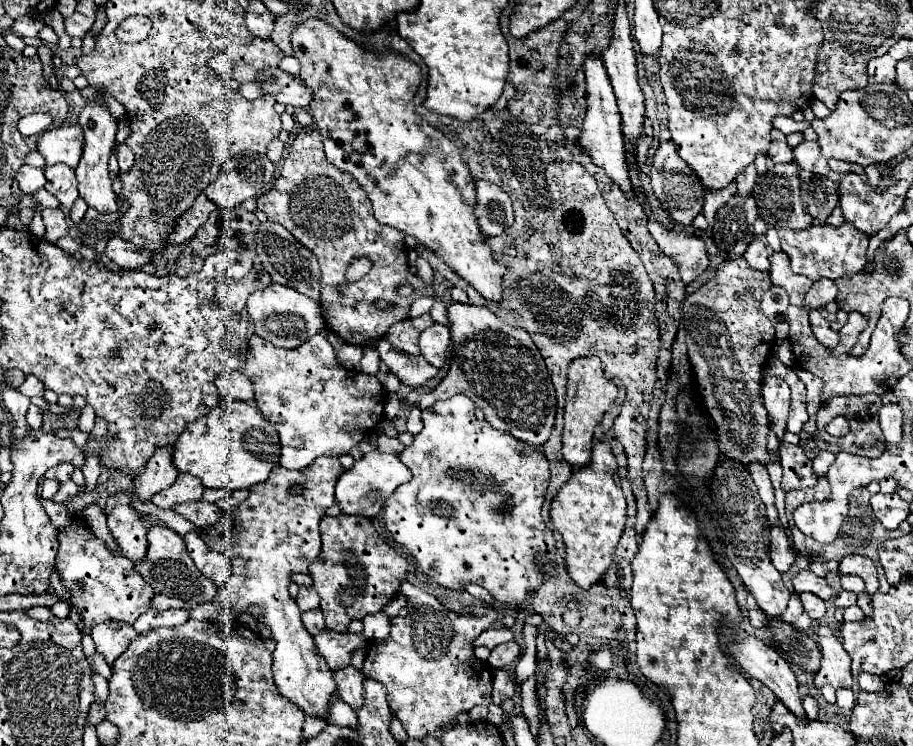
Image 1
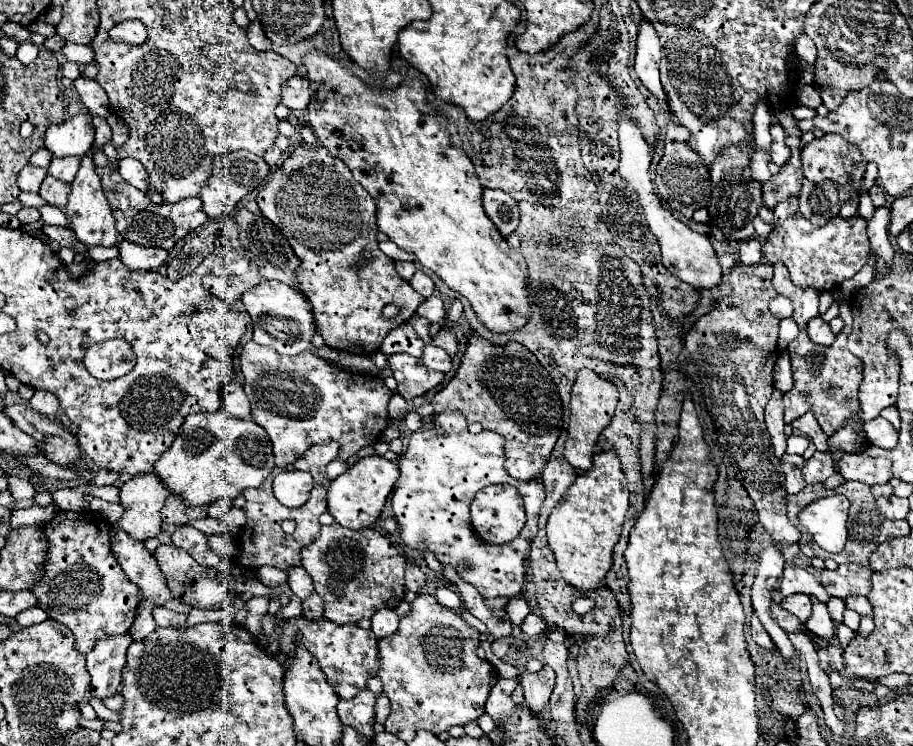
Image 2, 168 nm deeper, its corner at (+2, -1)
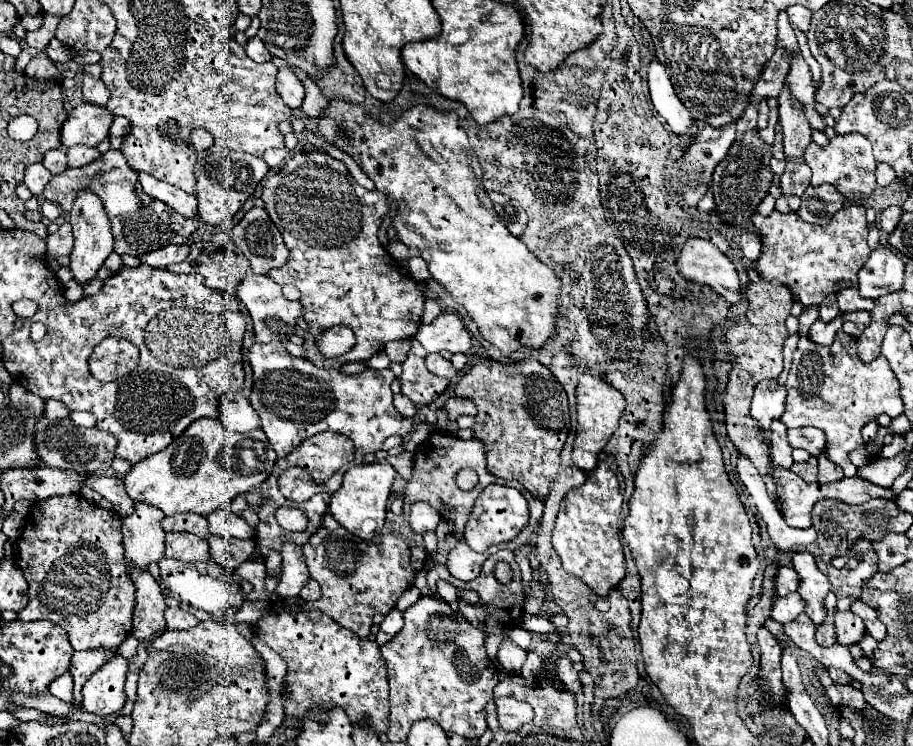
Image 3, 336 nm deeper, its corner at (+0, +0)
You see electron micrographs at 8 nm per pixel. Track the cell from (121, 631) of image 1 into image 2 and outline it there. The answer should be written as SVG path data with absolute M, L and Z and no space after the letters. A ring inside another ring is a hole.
M129 634L107 636L97 640L95 650L87 654L87 672L91 674L89 694L97 700L105 700L121 690L121 670L131 642Z

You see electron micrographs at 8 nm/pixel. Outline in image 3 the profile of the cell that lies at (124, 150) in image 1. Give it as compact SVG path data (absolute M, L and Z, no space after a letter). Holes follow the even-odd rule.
M135 171L135 173L139 175L139 183L149 197L171 205L175 211L179 211L187 217L197 215L197 199L193 195L187 195L179 187L175 187L171 183L165 183L165 181L159 181L149 173L143 173L143 171Z

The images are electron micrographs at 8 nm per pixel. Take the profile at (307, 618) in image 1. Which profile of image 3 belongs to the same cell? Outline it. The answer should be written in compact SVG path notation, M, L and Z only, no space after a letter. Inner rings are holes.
M309 579L309 583L307 583L307 587L303 587L303 591L299 593L299 597L303 599L303 601L317 601L319 597L321 597L321 589L319 589L319 583L315 583L313 579Z

